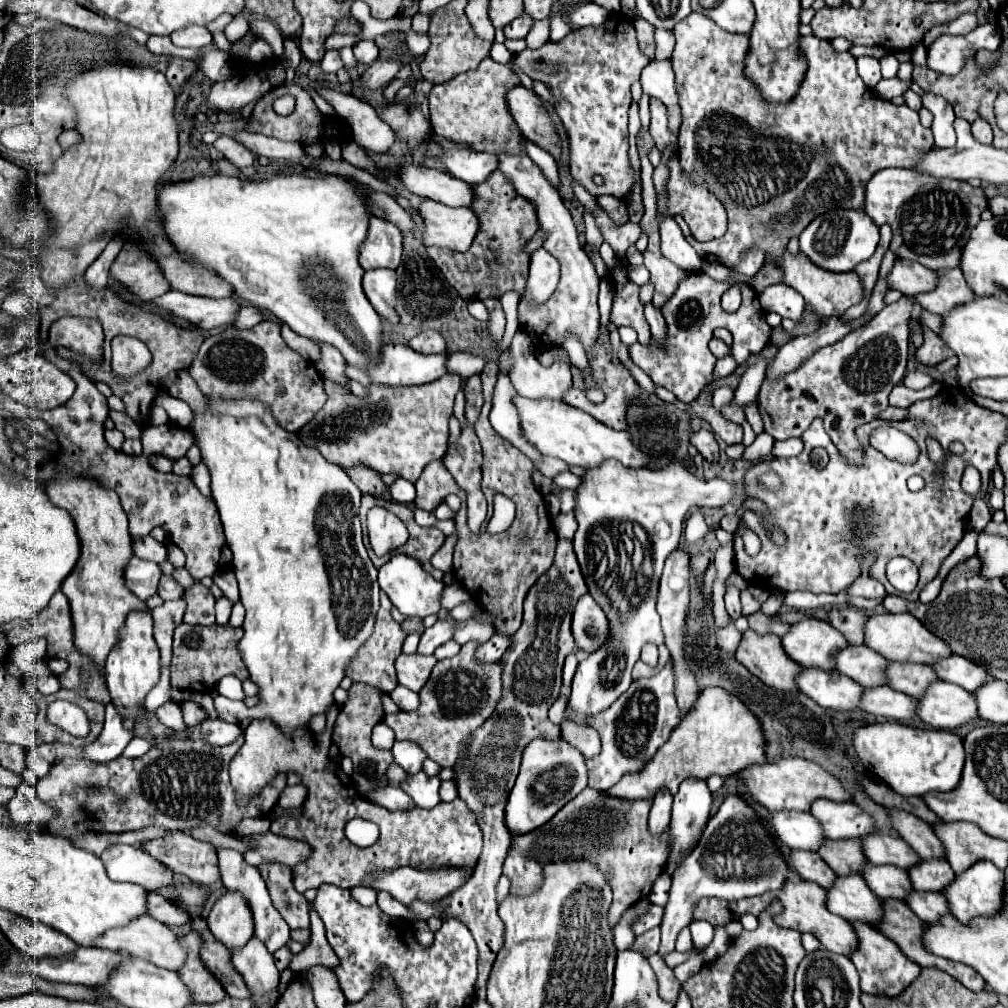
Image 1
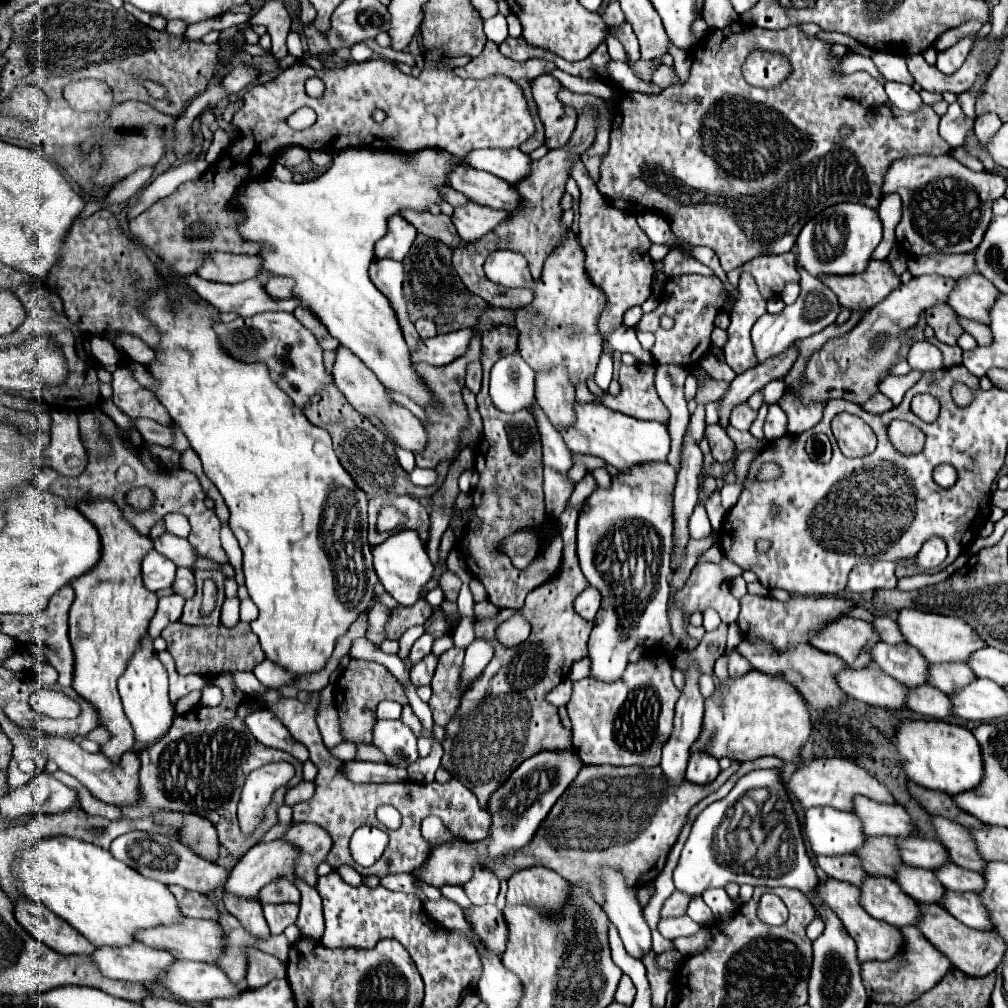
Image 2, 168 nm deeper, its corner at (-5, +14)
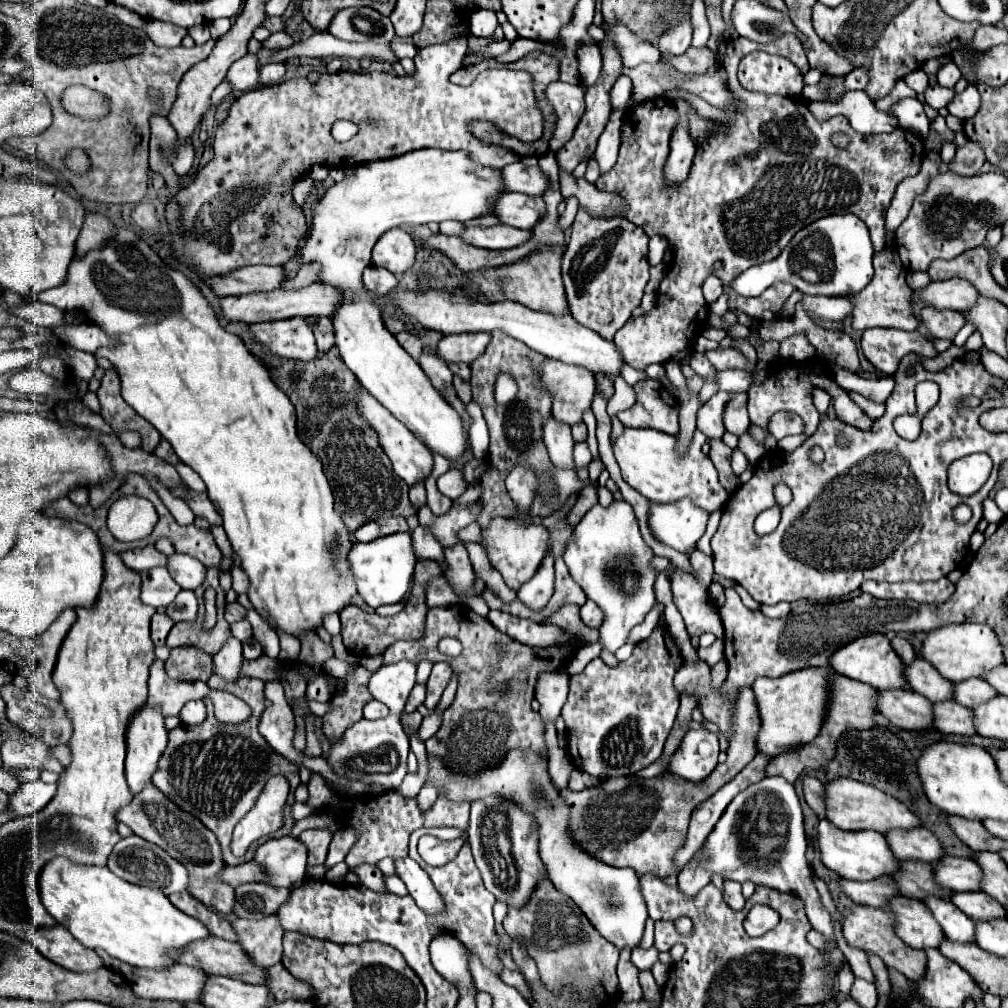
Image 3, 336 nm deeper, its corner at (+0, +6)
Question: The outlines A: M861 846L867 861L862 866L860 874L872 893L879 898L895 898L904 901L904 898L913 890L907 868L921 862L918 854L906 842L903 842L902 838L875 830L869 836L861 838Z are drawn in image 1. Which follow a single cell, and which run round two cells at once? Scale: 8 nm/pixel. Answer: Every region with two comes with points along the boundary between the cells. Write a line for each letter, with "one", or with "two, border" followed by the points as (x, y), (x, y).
A: two, border (867, 861), (875, 864), (889, 863), (906, 870)

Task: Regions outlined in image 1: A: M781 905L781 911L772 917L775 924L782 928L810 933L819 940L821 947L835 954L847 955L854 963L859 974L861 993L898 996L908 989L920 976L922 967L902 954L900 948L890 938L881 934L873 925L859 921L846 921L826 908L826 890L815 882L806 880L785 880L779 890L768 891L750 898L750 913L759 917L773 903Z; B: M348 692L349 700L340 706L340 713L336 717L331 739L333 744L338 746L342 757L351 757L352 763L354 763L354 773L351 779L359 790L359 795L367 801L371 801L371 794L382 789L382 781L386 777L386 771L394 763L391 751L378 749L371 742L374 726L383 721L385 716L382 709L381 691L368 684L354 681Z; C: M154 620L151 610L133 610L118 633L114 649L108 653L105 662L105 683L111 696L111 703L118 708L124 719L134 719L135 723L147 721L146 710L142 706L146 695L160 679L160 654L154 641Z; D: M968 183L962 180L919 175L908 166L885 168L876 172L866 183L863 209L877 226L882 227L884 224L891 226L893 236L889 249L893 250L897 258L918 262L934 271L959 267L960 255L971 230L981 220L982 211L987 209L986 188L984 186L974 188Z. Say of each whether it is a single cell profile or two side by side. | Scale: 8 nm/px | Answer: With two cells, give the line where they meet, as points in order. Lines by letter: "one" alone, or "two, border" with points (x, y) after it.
A: two, border (850, 921), (849, 924), (853, 929), (856, 942), (855, 946), (846, 954)
B: one
C: one
D: one

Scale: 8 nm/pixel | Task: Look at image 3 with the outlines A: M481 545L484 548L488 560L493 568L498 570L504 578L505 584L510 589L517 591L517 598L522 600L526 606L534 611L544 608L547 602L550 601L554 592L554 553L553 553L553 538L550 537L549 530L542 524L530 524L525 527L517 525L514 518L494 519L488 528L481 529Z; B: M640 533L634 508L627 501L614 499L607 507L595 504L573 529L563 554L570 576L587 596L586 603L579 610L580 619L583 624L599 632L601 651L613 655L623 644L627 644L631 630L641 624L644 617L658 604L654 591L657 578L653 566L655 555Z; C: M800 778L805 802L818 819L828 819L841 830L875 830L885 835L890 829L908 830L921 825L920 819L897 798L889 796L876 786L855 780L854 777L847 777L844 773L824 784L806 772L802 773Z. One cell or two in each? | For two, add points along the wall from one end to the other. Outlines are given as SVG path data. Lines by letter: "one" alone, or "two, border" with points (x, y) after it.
A: two, border (549, 536), (546, 541), (545, 553), (535, 572), (517, 591)
B: two, border (587, 599), (591, 599), (602, 613), (602, 619), (597, 629)
C: two, border (823, 784), (822, 810), (825, 818)

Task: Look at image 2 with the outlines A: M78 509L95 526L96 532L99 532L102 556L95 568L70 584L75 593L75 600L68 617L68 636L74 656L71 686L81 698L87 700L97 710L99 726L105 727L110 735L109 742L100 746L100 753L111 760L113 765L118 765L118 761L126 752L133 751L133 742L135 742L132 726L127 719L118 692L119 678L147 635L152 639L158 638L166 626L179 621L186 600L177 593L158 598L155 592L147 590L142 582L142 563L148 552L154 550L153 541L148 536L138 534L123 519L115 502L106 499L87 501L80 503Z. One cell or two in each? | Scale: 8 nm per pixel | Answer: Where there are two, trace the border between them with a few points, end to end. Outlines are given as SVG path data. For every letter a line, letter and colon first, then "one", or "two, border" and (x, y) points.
A: two, border (158, 598), (156, 609), (148, 623), (148, 634)

